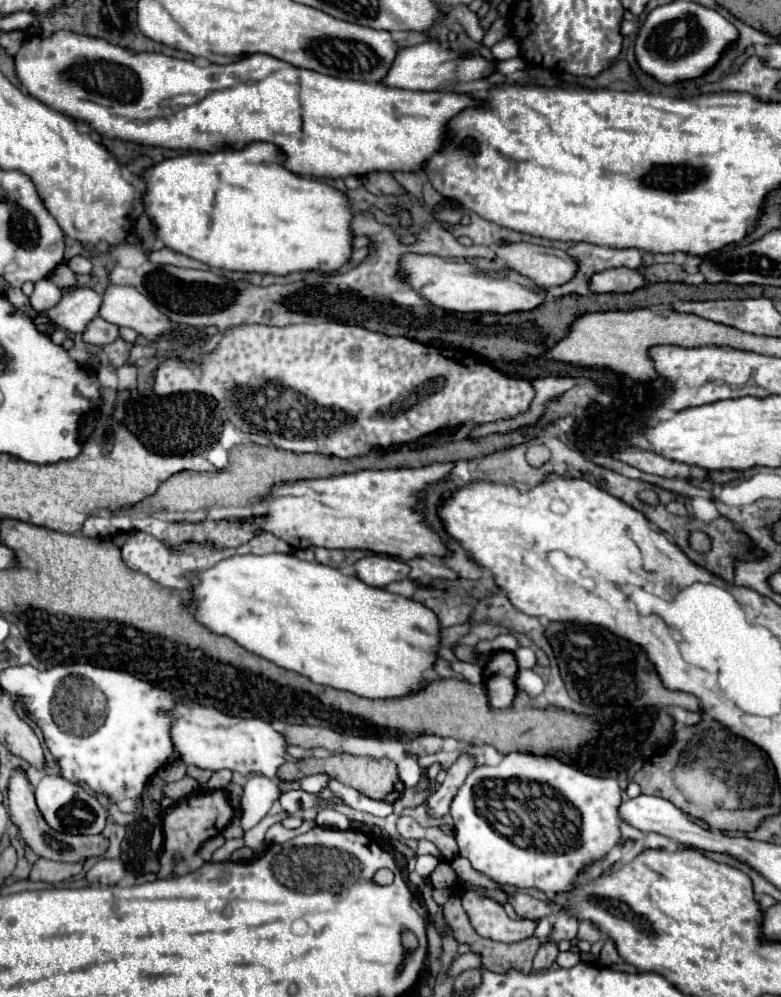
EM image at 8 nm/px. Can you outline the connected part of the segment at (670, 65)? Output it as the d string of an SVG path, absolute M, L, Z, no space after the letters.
M675 1L661 5L647 15L635 39L635 59L643 73L663 85L673 85L707 75L719 63L719 57L729 49L731 41L737 39L737 27L715 9L699 3Z

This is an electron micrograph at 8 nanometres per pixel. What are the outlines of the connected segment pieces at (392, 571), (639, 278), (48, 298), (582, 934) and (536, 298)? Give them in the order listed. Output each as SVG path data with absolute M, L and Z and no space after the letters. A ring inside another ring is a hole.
M367 555L355 563L357 577L373 587L385 587L391 581L401 581L409 577L409 567L405 561L389 555Z
M605 269L589 277L591 293L631 293L645 287L647 281L637 269Z
M43 279L43 281L35 283L35 291L31 295L31 307L37 313L41 313L41 311L47 311L47 309L55 307L61 301L61 297L63 297L61 289L53 281Z
M581 921L577 939L585 939L585 941L589 941L589 943L595 943L595 941L601 939L601 931L599 931L599 927L597 927L595 923L591 923L591 921Z
M407 253L401 259L401 273L411 283L413 291L447 311L507 315L517 311L533 311L545 301L543 291L535 289L527 277L499 265L493 259L441 259L433 255ZM519 281L525 281L525 285Z

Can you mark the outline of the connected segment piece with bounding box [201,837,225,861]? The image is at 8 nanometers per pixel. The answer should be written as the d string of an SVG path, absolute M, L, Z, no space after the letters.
M213 837L213 839L209 839L209 841L203 845L203 849L201 849L203 859L205 859L205 861L211 861L213 853L215 853L219 847L223 847L223 845L225 845L225 837Z

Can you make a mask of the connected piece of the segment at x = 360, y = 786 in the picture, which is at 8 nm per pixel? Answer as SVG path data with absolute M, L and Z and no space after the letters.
M345 753L329 755L325 759L307 757L307 759L285 763L283 769L279 769L277 777L283 779L283 781L295 781L295 779L301 779L305 775L317 775L317 773L325 773L325 775L329 775L329 777L357 789L361 795L365 795L369 799L385 801L385 803L395 803L401 797L401 789L403 789L403 783L397 775L397 767L395 767L393 761L373 759L373 757L355 757L355 755L345 755Z

